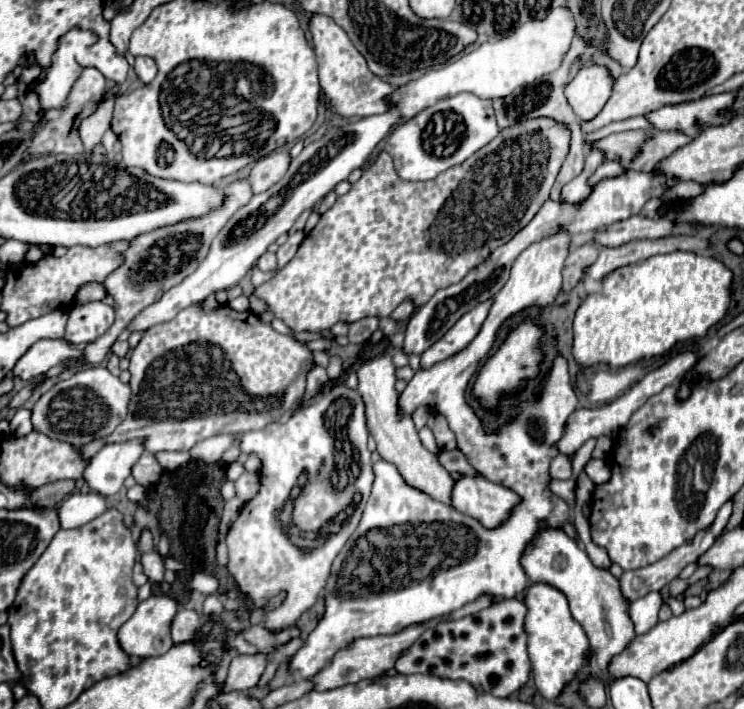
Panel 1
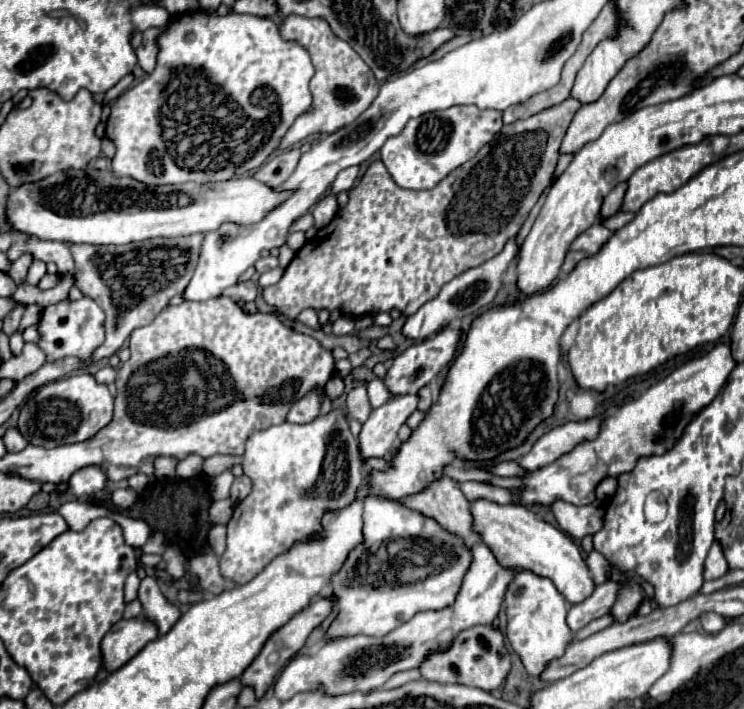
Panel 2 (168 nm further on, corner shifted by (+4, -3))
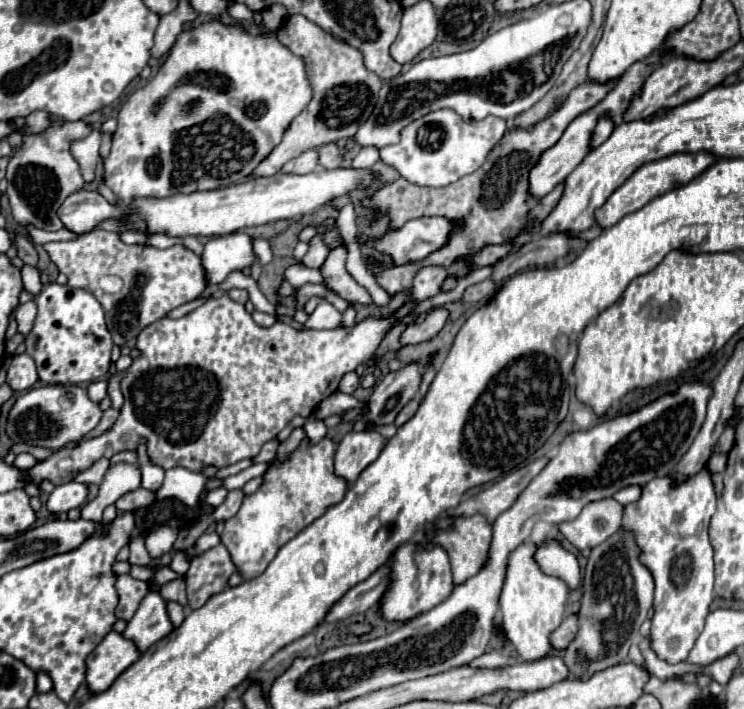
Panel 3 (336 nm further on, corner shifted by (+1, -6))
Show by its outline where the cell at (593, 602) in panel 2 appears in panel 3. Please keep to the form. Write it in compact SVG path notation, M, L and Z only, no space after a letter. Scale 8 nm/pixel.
M572 613L562 621L554 635L550 635L550 641L554 643L554 649L562 649L574 641L576 633L578 633L578 613Z

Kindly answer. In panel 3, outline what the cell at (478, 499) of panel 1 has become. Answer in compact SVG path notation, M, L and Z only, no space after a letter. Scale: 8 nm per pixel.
M550 539L550 541L540 543L536 547L534 559L536 559L536 563L540 565L540 569L546 575L562 579L570 587L570 591L574 591L574 589L580 587L582 573L580 573L578 559L576 559L574 553L570 553L568 549L564 549L564 545L560 541Z

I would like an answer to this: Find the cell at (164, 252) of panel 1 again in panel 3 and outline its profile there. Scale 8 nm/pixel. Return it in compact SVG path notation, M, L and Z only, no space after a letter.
M98 229L98 231L92 231L90 235L80 235L70 241L46 243L44 249L48 251L50 259L56 263L60 273L64 273L68 277L70 287L84 289L100 301L102 309L106 311L108 331L112 333L114 345L118 345L118 347L128 345L150 323L166 317L172 309L176 309L188 301L194 301L204 291L200 255L196 255L186 245L172 245L168 249L156 249L152 245L126 245L120 241L118 233Z

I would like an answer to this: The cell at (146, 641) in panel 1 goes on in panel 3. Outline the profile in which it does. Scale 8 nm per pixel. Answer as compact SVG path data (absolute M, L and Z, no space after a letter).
M110 631L86 659L86 683L90 691L106 691L106 687L110 687L110 683L114 683L114 679L138 657L140 651L134 641L126 639L122 633Z

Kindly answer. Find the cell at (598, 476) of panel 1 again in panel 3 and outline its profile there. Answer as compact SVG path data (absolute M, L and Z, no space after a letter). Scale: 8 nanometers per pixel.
M630 485L630 487L624 487L624 489L616 491L612 497L614 497L618 503L626 505L626 503L634 503L634 501L638 499L638 495L640 495L640 487L638 487L638 485Z

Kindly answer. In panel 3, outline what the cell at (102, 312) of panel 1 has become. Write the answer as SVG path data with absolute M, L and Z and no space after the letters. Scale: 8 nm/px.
M50 283L36 295L38 317L26 337L26 353L34 359L38 377L46 385L80 385L104 379L110 371L112 337L102 305L84 289Z

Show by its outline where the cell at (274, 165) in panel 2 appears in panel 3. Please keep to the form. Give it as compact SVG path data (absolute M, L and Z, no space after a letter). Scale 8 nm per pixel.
M314 149L310 151L304 151L300 157L288 161L284 167L282 167L282 173L292 173L292 175L306 175L306 173L312 173L318 165L318 153Z

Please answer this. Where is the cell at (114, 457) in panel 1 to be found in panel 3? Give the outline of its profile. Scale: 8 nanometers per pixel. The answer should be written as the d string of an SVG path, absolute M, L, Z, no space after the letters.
M70 481L64 485L58 485L50 497L48 497L48 511L52 513L68 513L74 507L80 507L82 503L86 503L88 497L88 487L84 483L78 481Z

